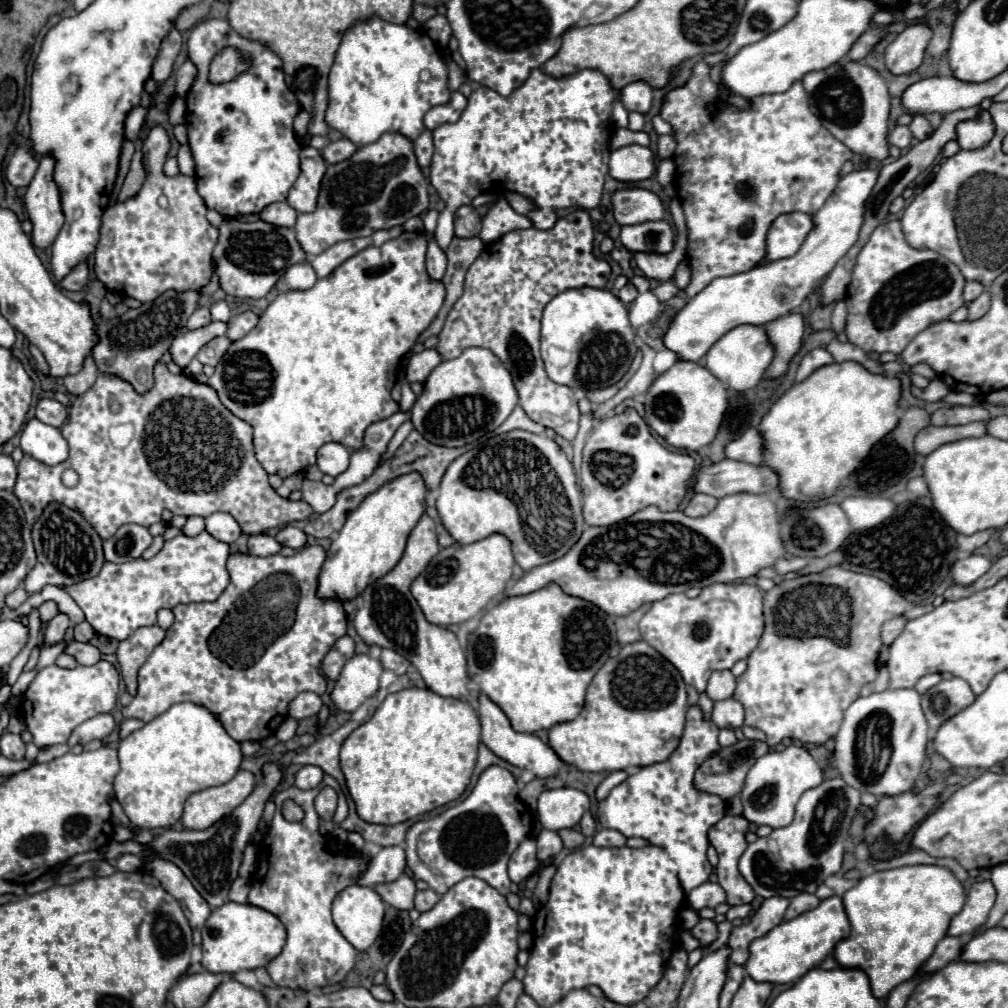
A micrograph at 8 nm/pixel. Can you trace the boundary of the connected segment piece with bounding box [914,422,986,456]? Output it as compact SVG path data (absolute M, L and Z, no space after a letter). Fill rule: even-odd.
M972 422L966 426L928 426L922 428L914 440L914 450L918 450L920 456L928 456L932 450L936 450L942 444L956 442L962 438L974 438L974 436L984 436L986 434L986 424L984 422Z

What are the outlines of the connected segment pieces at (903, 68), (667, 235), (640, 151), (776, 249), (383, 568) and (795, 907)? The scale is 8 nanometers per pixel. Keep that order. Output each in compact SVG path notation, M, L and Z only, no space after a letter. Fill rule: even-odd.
M916 22L906 26L886 48L886 68L892 74L914 72L922 64L924 50L930 44L930 38L932 28L928 26L928 22Z
M664 220L642 222L642 224L634 224L634 226L622 226L620 240L630 252L668 254L674 248L672 226Z
M632 144L618 148L610 154L608 172L612 178L620 182L640 182L654 174L656 170L656 158L650 148Z
M790 212L778 216L768 228L766 260L782 260L794 256L812 226L812 218L804 212Z
M418 472L398 476L368 494L362 504L350 512L346 524L328 550L328 558L320 572L318 596L350 600L362 594L368 584L390 572L406 548L408 534L426 512L426 496L428 488Z
M802 892L800 896L794 896L794 898L792 898L792 902L790 902L790 906L788 906L784 918L786 918L786 920L792 920L792 918L800 916L802 912L808 912L808 910L816 908L818 904L820 904L820 900L818 900L814 894Z

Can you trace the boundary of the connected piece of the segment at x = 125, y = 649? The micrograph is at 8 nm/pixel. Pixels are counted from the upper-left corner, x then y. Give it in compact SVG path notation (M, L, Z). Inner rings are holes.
M148 626L148 628L138 628L128 640L120 642L116 654L118 654L122 678L132 696L136 694L136 684L138 684L136 676L140 666L146 662L152 650L164 640L164 634L166 632L160 626Z

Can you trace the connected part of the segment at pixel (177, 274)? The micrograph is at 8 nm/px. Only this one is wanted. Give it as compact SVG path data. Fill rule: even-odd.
M156 126L144 140L146 182L140 192L124 202L108 206L102 216L100 242L94 252L94 274L108 288L118 290L140 302L152 302L166 290L200 290L210 282L212 248L218 228L206 220L206 204L196 192L192 176L166 176L164 162L170 138ZM166 194L168 208L158 206L158 196Z

